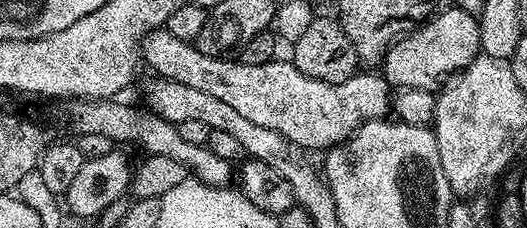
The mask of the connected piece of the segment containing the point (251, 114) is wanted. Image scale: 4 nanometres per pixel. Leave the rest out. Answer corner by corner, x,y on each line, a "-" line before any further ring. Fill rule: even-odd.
164,28
153,30
140,43
140,58
154,69
153,73
160,78
168,78
172,82
188,84
188,88
197,88
199,92
208,92
208,96
216,96
216,100
224,100
234,111
240,112
252,124
260,124
263,128
272,128
272,132
280,132
280,136
288,136
296,144
300,144
307,152
325,152
332,146
338,146
356,133
366,122
375,118
386,118
392,110
392,87
381,73
353,74
344,84
328,84
324,80
312,80
304,76
294,67
293,61
275,60
268,64
244,64
240,60
229,57
209,58
198,50
197,45
176,40

